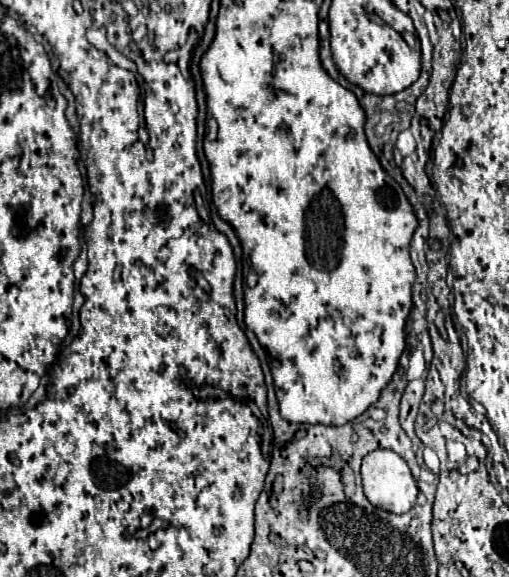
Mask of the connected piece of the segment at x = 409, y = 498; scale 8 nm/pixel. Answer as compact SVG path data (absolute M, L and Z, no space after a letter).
M377 449L371 451L363 457L361 463L361 477L363 477L363 487L365 487L365 495L373 505L379 505L381 509L387 509L391 513L407 513L419 495L417 483L407 467L407 463L389 449Z

